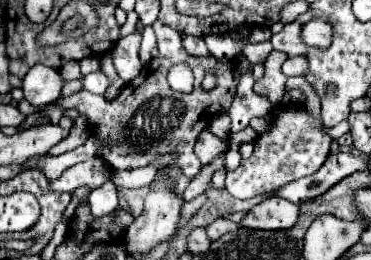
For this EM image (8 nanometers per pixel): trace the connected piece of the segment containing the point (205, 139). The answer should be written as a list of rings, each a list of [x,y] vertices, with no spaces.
[[[204,130],[194,146],[194,154],[198,156],[198,160],[206,166],[208,158],[216,158],[218,154],[222,154],[226,150],[226,140],[216,138],[210,130]]]

